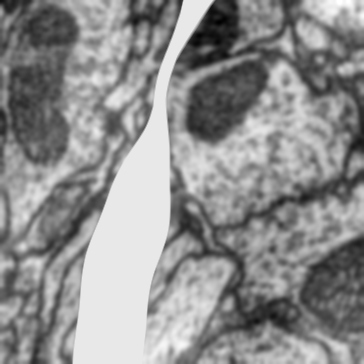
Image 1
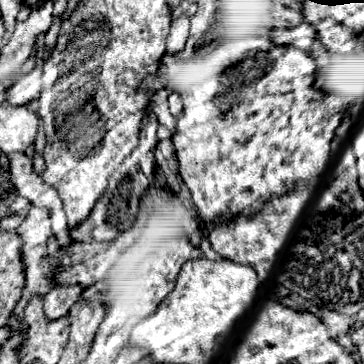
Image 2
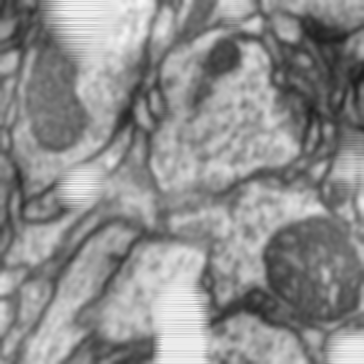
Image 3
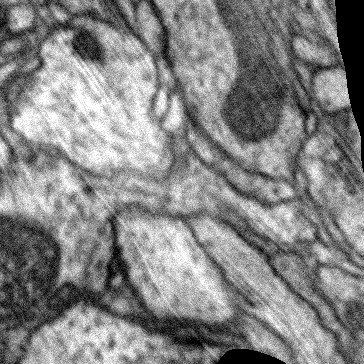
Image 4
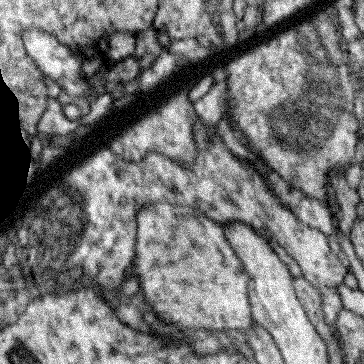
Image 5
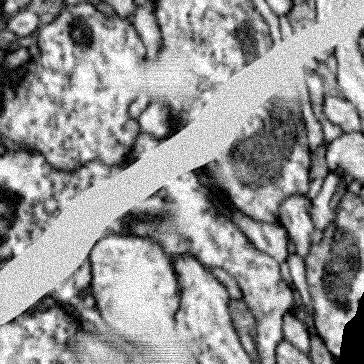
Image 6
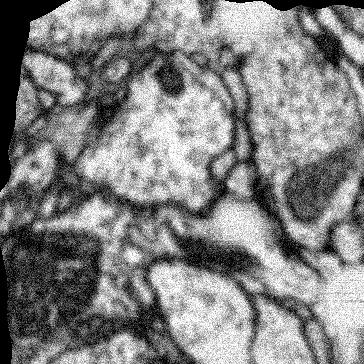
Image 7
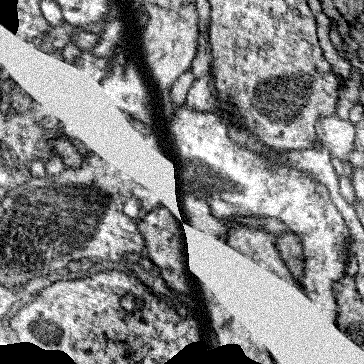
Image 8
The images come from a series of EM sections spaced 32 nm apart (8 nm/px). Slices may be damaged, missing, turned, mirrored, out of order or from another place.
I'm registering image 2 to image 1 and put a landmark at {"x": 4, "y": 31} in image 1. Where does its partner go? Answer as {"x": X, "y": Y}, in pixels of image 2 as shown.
{"x": 53, "y": 30}

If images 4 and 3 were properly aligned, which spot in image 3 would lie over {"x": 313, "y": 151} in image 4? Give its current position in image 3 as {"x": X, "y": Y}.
{"x": 3, "y": 170}

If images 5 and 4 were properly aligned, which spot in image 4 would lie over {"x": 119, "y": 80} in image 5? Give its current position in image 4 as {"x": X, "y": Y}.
{"x": 18, "y": 51}

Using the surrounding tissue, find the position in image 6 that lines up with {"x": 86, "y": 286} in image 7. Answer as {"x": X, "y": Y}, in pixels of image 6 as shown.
{"x": 3, "y": 229}

